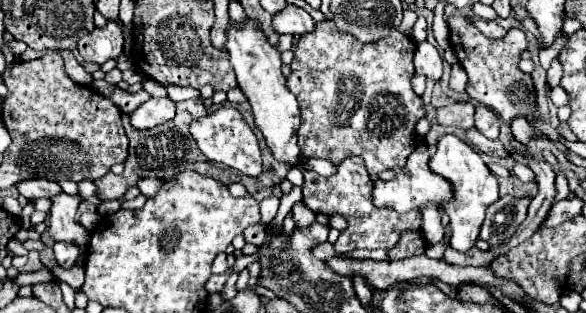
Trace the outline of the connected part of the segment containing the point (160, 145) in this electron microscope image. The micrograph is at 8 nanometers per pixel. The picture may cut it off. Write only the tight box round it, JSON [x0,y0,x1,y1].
[96,97,230,201]

